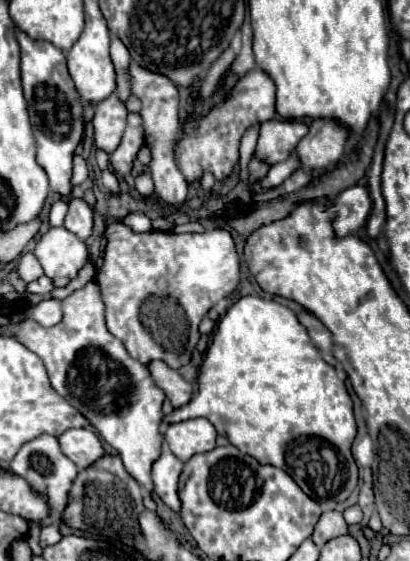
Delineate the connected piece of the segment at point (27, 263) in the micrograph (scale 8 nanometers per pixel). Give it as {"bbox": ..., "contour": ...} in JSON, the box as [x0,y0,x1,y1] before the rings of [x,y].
{"bbox":[18,253,44,283],"contour":[[[24,253],[24,255],[20,257],[20,263],[18,263],[18,275],[20,275],[26,283],[36,281],[38,277],[44,275],[42,265],[40,265],[40,261],[36,259],[34,253]]]}

